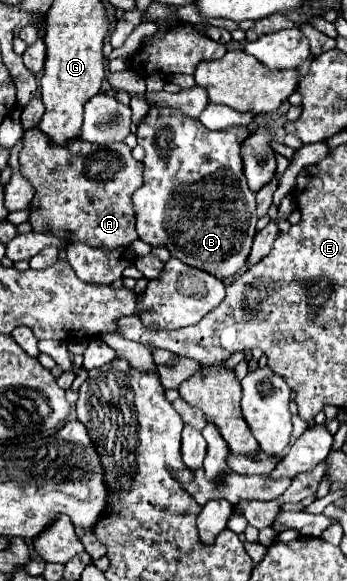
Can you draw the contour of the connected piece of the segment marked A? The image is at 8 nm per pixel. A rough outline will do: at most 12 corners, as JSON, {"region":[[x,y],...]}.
{"region":[[24,134],[30,224],[62,244],[136,234],[142,162],[124,142]]}

